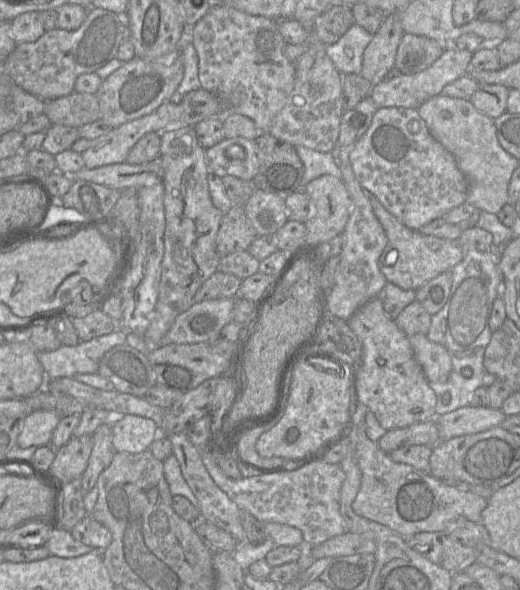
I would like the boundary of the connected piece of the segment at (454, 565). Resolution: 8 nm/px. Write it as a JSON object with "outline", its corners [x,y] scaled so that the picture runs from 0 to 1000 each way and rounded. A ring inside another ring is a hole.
{"outline":[[[881,878],[869,885],[863,905],[846,907],[850,920],[848,959],[863,969],[892,969],[919,944],[931,924],[942,924],[937,897],[923,885]]]}

